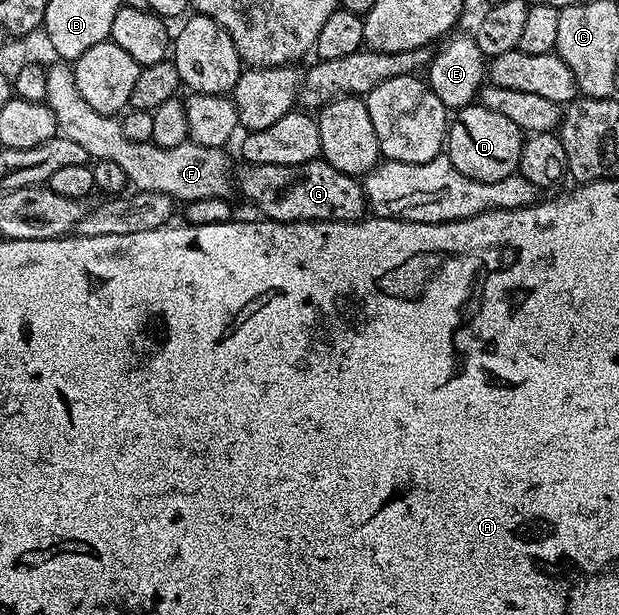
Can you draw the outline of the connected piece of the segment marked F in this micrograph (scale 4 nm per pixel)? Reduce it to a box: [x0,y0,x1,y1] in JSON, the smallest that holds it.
[45,62,231,202]

